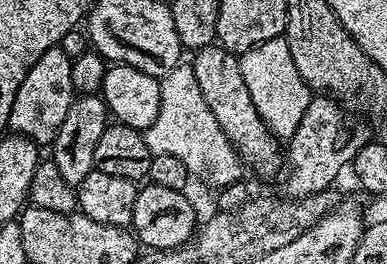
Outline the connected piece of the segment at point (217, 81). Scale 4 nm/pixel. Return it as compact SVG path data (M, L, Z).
M220 45L206 46L202 50L193 51L192 65L196 84L200 84L200 92L212 108L212 116L216 116L216 124L229 140L231 148L238 155L241 165L247 166L254 174L262 178L274 178L284 170L284 146L278 137L264 124L260 112L256 112L256 104L252 104L252 96L248 92L248 84L244 84L244 76L240 72L239 55L233 54Z

